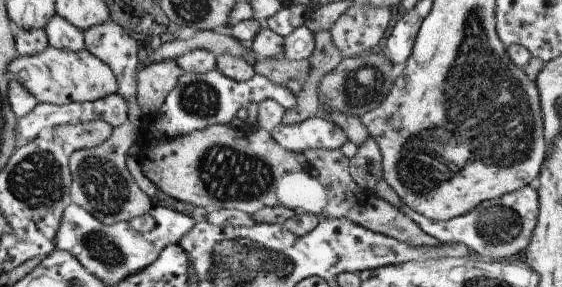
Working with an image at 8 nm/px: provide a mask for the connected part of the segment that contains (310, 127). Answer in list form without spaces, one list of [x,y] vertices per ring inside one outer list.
[[[317,115],[296,125],[278,125],[271,137],[284,149],[302,152],[306,149],[340,150],[349,141],[346,133],[327,117]]]

